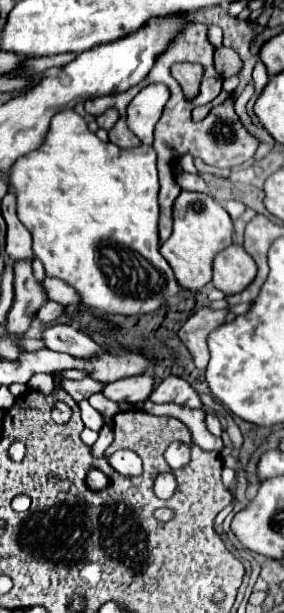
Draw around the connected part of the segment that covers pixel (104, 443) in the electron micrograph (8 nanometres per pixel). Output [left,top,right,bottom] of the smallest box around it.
[92,426,114,457]

